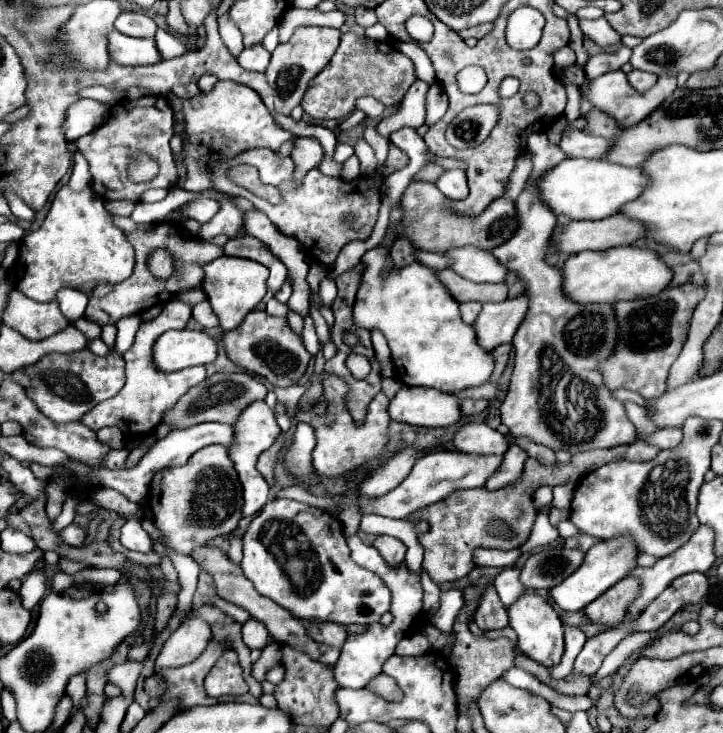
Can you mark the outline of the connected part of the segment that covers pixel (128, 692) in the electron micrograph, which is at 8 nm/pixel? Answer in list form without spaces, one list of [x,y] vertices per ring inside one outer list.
[[[126,662],[126,664],[116,664],[108,670],[106,674],[106,680],[120,686],[122,690],[122,696],[132,696],[134,694],[134,688],[136,688],[136,682],[138,682],[138,676],[140,676],[140,670],[142,670],[142,664],[140,662]]]

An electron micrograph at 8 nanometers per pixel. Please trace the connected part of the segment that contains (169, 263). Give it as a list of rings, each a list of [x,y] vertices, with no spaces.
[[[156,248],[148,254],[148,268],[158,279],[167,280],[174,273],[174,260],[166,248]]]

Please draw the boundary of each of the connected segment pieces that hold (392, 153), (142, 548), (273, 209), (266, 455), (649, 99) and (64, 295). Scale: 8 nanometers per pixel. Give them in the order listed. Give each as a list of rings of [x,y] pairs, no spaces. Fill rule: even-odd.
[[[389,141],[389,145],[388,158],[386,158],[384,166],[388,166],[388,168],[394,168],[394,170],[398,170],[398,168],[404,168],[404,166],[408,164],[408,156],[406,156],[406,152],[404,152],[404,150],[400,150],[398,146],[394,146],[391,141]]]
[[[138,518],[126,520],[126,524],[122,526],[120,542],[122,542],[128,550],[136,550],[136,552],[150,552],[150,550],[152,550],[152,538],[150,538],[148,532],[142,528],[142,524],[140,524]]]
[[[252,148],[252,150],[246,150],[244,154],[238,154],[236,158],[224,160],[220,166],[216,166],[216,172],[212,174],[212,184],[214,184],[216,190],[248,198],[258,210],[268,214],[272,224],[278,230],[282,230],[282,234],[296,238],[306,252],[312,252],[312,244],[314,244],[322,252],[330,254],[330,256],[314,256],[312,260],[320,262],[320,264],[328,266],[328,270],[332,270],[334,264],[336,264],[336,256],[340,254],[340,250],[342,250],[342,246],[346,242],[352,242],[352,240],[362,240],[364,242],[364,240],[370,238],[372,228],[374,228],[374,224],[378,220],[382,194],[380,194],[380,190],[376,186],[368,186],[368,178],[366,176],[358,176],[358,178],[348,182],[348,180],[342,180],[342,178],[328,178],[328,176],[320,174],[318,170],[310,170],[304,176],[304,184],[298,186],[292,180],[292,174],[294,174],[294,162],[292,162],[290,156],[278,160],[272,150]],[[236,164],[252,164],[252,166],[256,166],[258,172],[260,172],[260,180],[264,184],[272,184],[272,186],[276,186],[280,190],[282,202],[280,204],[270,204],[270,202],[254,196],[252,192],[240,188],[238,184],[230,182],[226,178],[226,172],[228,172],[228,168],[232,168]],[[346,214],[356,214],[356,222],[352,226],[340,224],[340,216],[346,216]]]
[[[278,436],[276,444],[270,446],[266,452],[262,452],[260,458],[258,458],[258,472],[266,478],[266,482],[268,482],[270,486],[272,486],[272,480],[274,480],[274,464],[276,464],[276,460],[278,460],[278,452],[280,452],[282,444],[284,444],[284,438]]]
[[[616,70],[616,72],[608,72],[608,74],[592,80],[590,88],[588,88],[588,98],[598,110],[602,110],[610,118],[614,118],[616,124],[620,126],[620,130],[626,130],[626,128],[632,128],[638,122],[642,122],[648,114],[652,114],[652,110],[656,110],[656,106],[660,106],[660,102],[664,102],[674,90],[676,90],[676,76],[660,76],[652,90],[639,93],[630,86],[626,74],[622,70]]]
[[[64,286],[64,290],[58,290],[58,294],[56,294],[56,302],[58,302],[62,314],[70,322],[76,322],[78,318],[84,316],[88,300],[90,300],[90,294],[84,294],[82,290],[76,290],[72,286]]]

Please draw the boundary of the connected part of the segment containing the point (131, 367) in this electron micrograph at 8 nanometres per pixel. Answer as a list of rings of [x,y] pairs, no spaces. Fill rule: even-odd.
[[[170,300],[156,320],[140,324],[132,348],[124,354],[126,384],[114,398],[106,400],[106,402],[100,402],[96,408],[92,408],[82,418],[82,422],[88,428],[100,430],[104,426],[120,426],[126,434],[142,436],[142,434],[150,432],[152,428],[156,428],[162,422],[164,414],[180,400],[180,396],[184,396],[192,386],[200,384],[206,378],[206,368],[204,366],[184,368],[180,372],[162,372],[154,366],[154,360],[152,360],[152,346],[154,346],[156,338],[162,332],[166,332],[168,328],[186,328],[190,316],[192,316],[192,308],[188,304],[178,302],[178,300]],[[128,426],[132,426],[132,430],[128,430]]]

